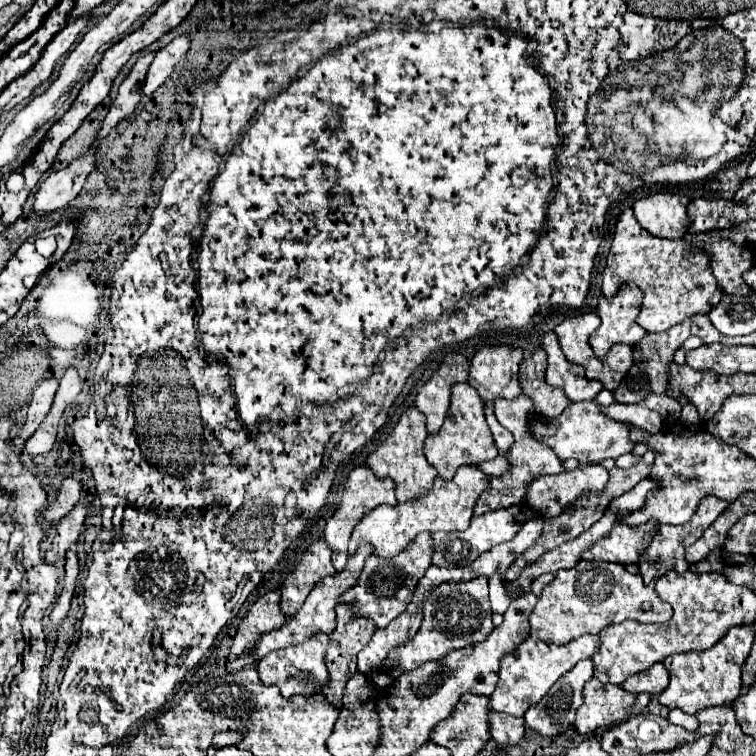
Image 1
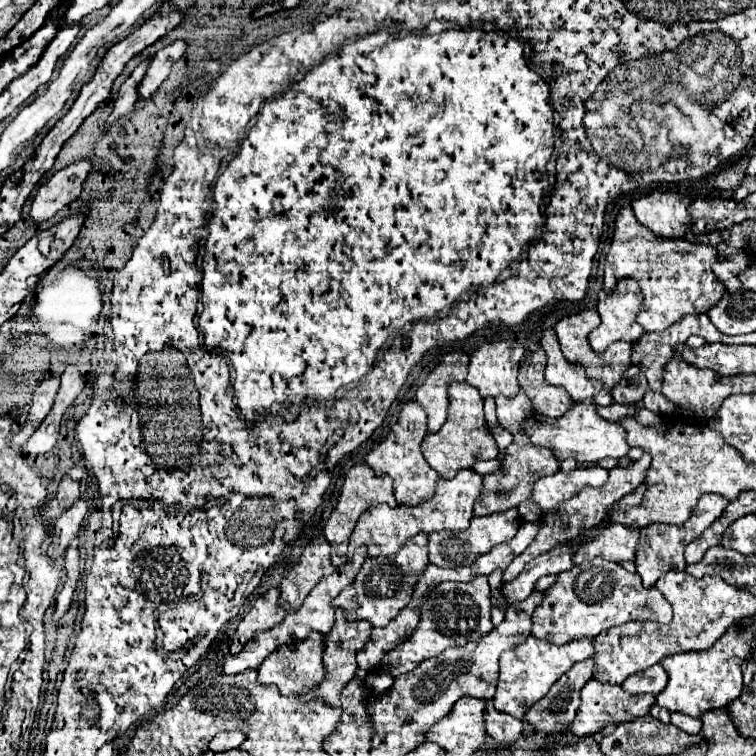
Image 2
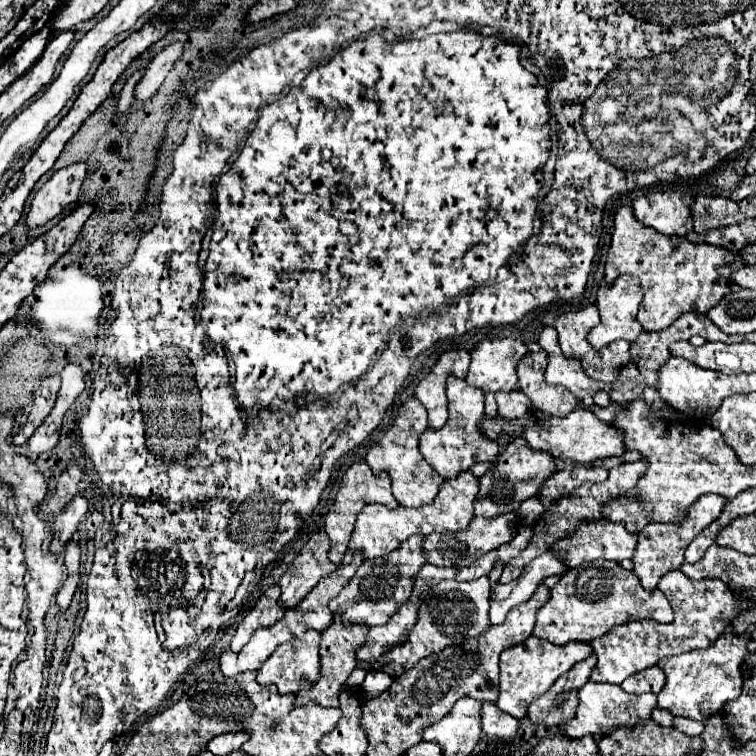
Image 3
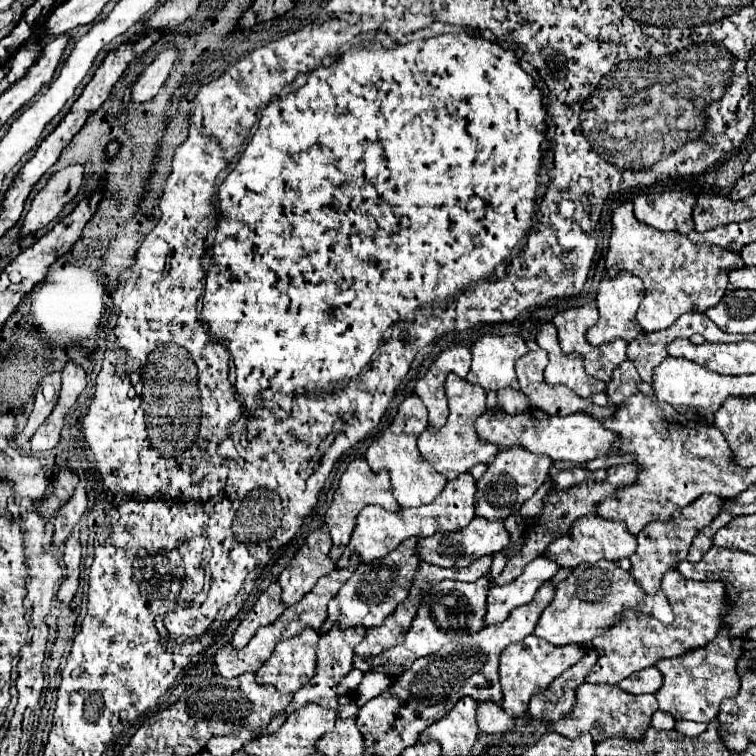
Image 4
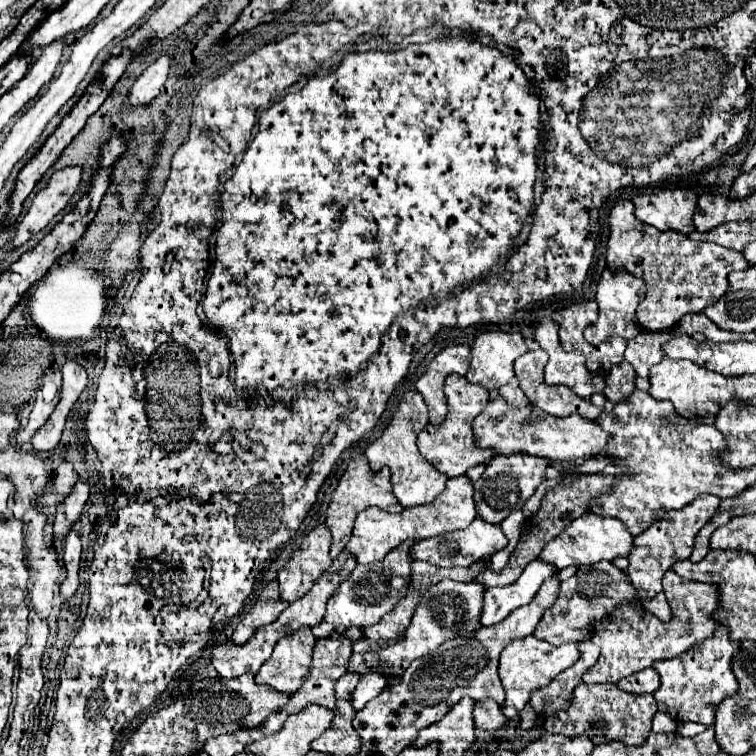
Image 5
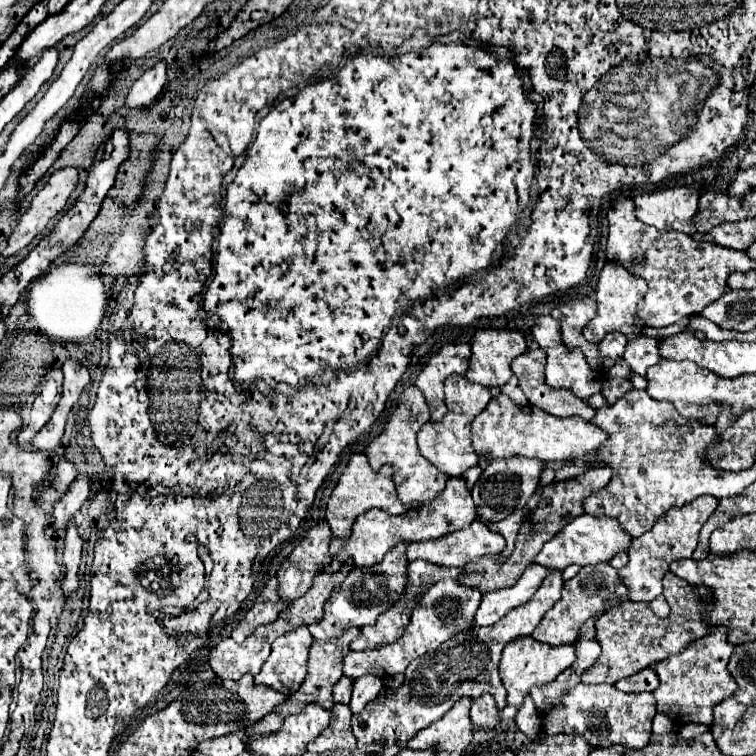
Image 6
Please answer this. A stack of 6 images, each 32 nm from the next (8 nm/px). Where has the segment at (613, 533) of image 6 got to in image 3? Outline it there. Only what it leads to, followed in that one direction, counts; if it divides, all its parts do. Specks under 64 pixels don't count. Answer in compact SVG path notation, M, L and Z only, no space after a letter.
M584 520L584 524L578 524L576 532L570 538L558 540L556 544L552 544L554 552L560 552L560 556L564 556L564 564L568 564L570 568L580 566L582 562L594 562L598 558L604 560L614 560L614 562L622 562L626 558L632 558L632 552L636 548L636 534L630 534L622 524L618 522L610 522L610 520Z

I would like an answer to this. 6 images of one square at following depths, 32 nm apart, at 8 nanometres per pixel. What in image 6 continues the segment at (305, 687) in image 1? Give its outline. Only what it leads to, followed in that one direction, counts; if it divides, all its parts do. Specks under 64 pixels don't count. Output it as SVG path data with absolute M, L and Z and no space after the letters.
M306 626L280 636L280 640L272 644L272 652L264 662L260 674L254 676L254 682L268 686L284 696L296 692L306 676L308 650L312 640L314 638Z

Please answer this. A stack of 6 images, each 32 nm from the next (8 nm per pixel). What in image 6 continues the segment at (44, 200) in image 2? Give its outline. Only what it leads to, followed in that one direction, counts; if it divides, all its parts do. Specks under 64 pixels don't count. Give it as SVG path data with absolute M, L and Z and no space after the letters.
M64 168L60 172L54 172L48 180L48 184L34 196L30 210L20 218L18 226L12 230L8 238L8 246L2 250L2 256L14 256L22 248L26 248L36 234L40 234L48 220L54 218L64 206L72 190L78 182L78 170L76 168Z

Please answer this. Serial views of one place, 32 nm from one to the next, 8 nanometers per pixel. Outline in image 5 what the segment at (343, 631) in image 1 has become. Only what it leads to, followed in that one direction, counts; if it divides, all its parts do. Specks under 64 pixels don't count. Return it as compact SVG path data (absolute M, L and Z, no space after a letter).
M348 628L344 634L334 634L332 638L326 638L326 640L318 640L316 642L316 648L312 650L312 668L310 668L310 674L308 674L308 680L302 684L302 688L298 692L294 692L288 700L288 704L284 708L278 708L276 712L272 712L272 716L268 716L268 720L256 728L260 730L262 734L274 734L280 730L280 712L282 714L296 714L300 712L306 704L318 704L318 706L324 706L324 708L334 708L336 706L336 698L334 698L334 684L340 676L346 674L346 664L348 664L348 658L352 654L352 644L362 638L362 628Z

